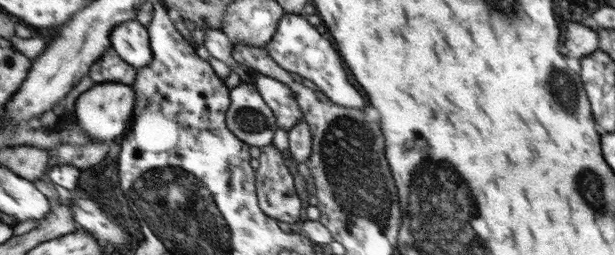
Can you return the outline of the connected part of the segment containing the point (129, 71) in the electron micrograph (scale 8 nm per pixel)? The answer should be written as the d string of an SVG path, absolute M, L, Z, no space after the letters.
M106 51L96 63L97 67L92 67L91 70L91 79L95 79L97 83L107 83L107 81L117 83L119 81L119 83L127 83L131 86L135 83L137 69L125 63L117 51L109 51L109 53Z

